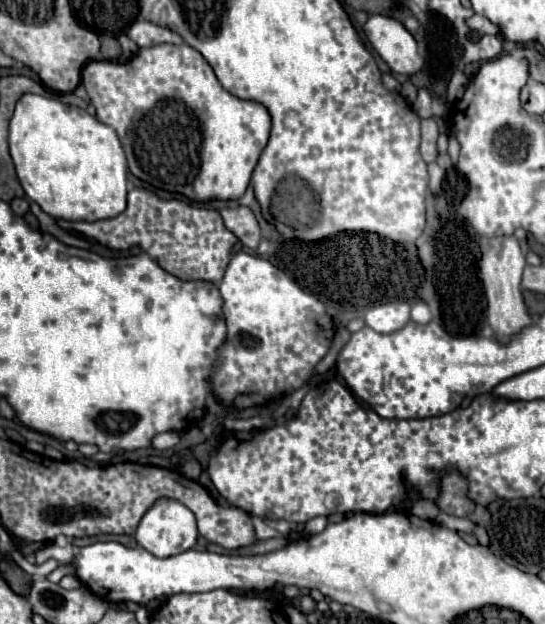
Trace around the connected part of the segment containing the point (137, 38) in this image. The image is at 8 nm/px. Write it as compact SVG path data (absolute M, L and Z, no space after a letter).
M136 21L130 29L128 29L128 37L138 45L138 47L152 47L158 43L174 43L180 45L184 43L182 37L166 27L160 27L152 21Z

